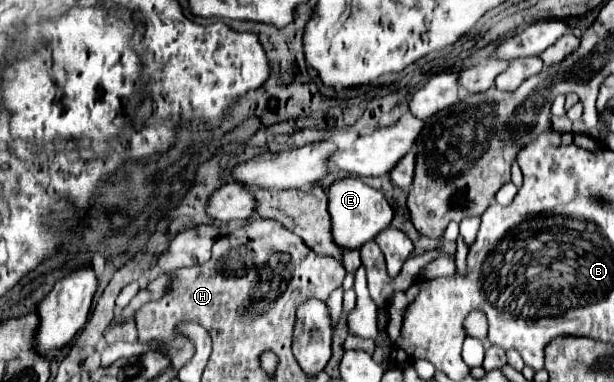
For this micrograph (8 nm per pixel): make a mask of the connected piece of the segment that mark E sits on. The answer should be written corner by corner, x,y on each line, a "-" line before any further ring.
345,177
335,181
329,191
329,215
331,215
331,235
335,237
335,243
343,249
359,249
363,243
375,239
393,219
393,207
385,199
385,195
369,185
365,185
361,179

